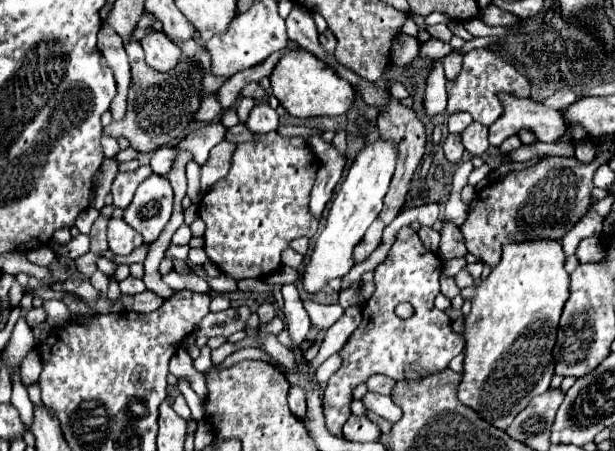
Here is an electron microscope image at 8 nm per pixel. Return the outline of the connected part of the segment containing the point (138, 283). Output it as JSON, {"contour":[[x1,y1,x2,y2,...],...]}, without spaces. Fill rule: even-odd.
{"contour":[[128,276,126,280,120,282,120,290,122,290,122,294,138,294,138,292,146,290,146,286,142,279]]}

